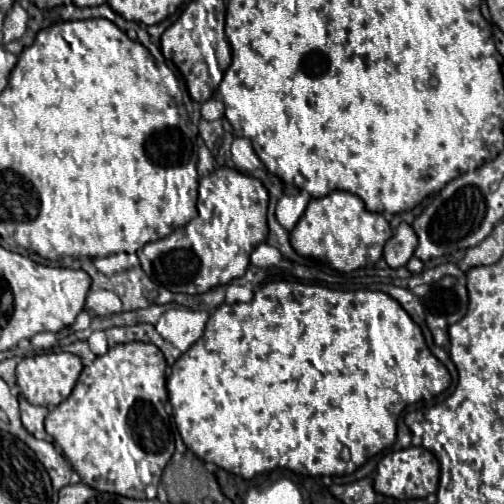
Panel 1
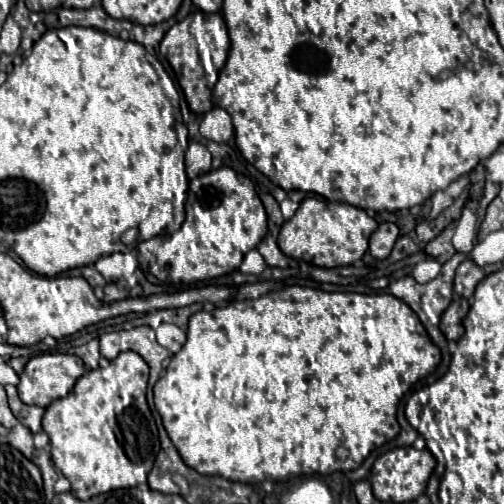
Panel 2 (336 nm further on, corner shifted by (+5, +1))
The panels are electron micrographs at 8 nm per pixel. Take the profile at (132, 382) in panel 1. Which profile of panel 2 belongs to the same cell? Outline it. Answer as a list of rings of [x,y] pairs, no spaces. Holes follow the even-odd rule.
[[[124,351],[108,367],[84,373],[72,393],[46,407],[42,429],[50,437],[52,461],[68,477],[78,499],[146,483],[160,451],[158,429],[150,407],[146,409],[148,377],[146,361],[134,351]]]

